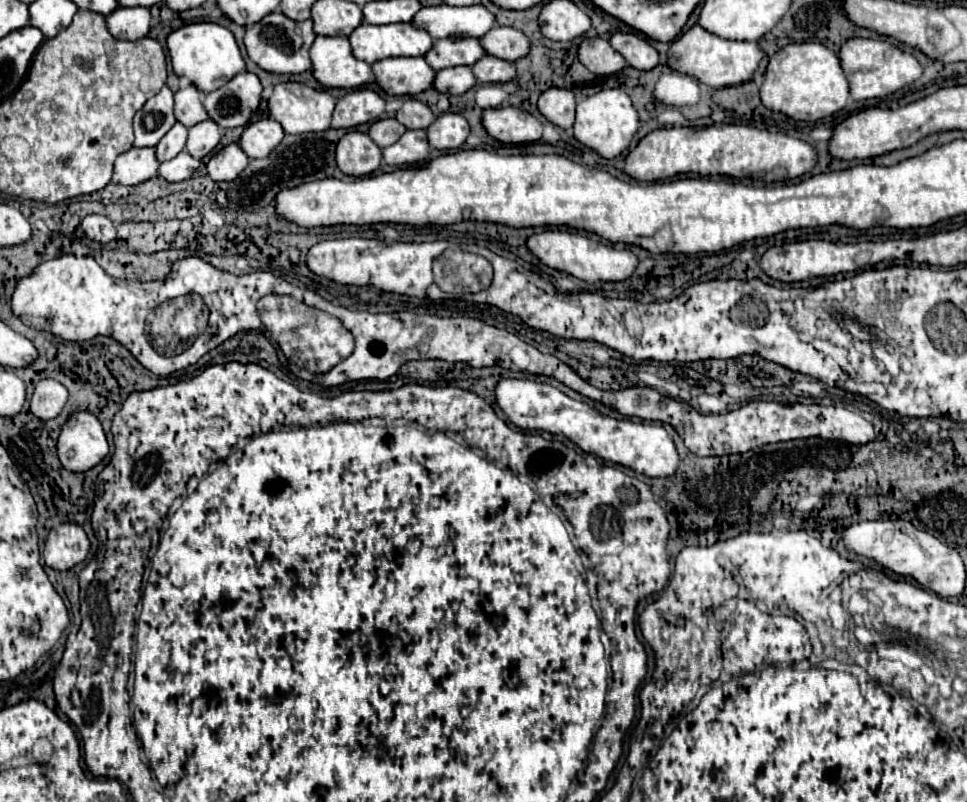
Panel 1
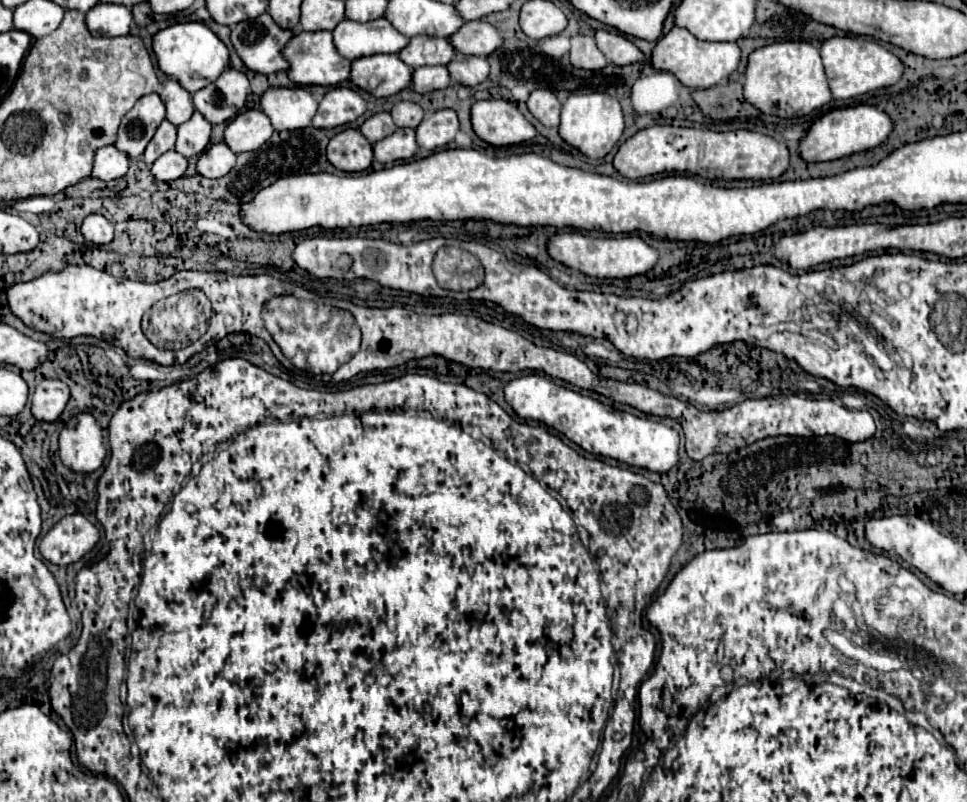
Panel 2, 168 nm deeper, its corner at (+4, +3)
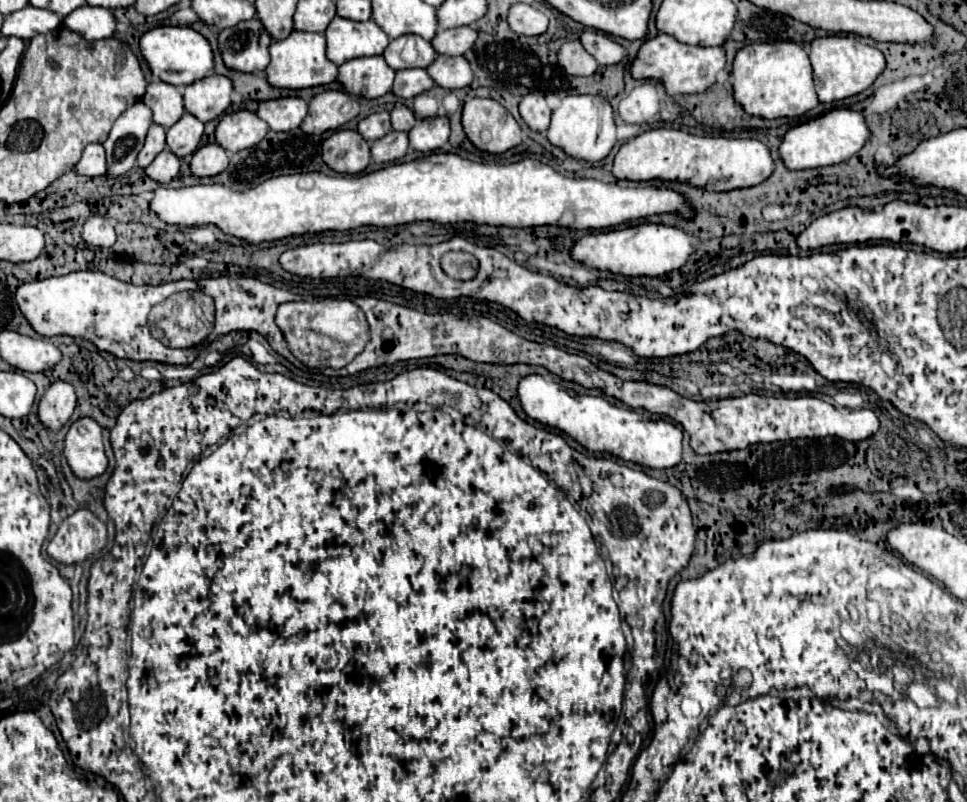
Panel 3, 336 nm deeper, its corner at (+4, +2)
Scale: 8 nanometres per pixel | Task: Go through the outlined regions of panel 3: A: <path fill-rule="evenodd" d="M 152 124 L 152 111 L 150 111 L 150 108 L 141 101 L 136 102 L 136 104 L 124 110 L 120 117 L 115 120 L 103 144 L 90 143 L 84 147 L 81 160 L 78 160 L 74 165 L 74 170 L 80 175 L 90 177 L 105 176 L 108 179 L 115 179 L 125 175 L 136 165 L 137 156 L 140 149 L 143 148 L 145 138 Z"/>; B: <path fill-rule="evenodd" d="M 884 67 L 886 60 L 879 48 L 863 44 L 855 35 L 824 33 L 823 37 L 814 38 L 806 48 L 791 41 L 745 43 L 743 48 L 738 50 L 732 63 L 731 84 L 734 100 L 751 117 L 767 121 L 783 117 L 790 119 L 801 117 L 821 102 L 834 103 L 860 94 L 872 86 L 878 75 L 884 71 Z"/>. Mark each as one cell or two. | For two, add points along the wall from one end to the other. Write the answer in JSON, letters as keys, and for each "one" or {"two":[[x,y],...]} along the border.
{"A":{"two":[[102,144],[106,166],[105,175]]},"B":{"two":[[806,48],[807,58],[814,77],[815,93],[820,102]]}}

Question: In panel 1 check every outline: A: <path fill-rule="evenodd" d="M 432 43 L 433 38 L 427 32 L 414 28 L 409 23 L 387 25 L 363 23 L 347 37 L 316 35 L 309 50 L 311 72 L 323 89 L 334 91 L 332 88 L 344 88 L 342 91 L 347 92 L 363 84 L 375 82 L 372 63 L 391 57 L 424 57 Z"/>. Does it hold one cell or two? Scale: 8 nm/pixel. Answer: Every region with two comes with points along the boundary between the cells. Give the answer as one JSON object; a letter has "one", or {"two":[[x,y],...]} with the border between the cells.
{"A":{"two":[[347,37],[351,52],[370,65]]}}

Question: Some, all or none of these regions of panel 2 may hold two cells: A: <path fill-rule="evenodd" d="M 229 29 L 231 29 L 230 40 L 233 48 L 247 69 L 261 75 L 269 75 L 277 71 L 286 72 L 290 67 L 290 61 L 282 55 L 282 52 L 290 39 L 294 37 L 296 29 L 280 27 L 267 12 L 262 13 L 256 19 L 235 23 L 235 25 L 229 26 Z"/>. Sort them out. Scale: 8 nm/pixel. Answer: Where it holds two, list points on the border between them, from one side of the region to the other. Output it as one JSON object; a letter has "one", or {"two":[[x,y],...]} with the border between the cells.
{"A":"one"}

